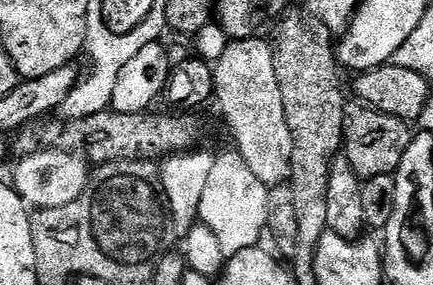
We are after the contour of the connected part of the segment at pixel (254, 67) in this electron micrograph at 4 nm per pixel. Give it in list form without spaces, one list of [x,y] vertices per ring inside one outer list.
[[[260,37],[244,39],[243,41],[230,41],[220,59],[213,62],[212,68],[214,71],[214,97],[216,98],[216,105],[218,101],[223,115],[226,116],[226,123],[230,127],[235,141],[238,143],[236,151],[244,159],[244,163],[248,163],[252,175],[256,175],[256,179],[260,179],[260,183],[264,183],[267,187],[289,182],[290,168],[292,167],[292,131],[288,131],[288,119],[284,119],[284,99],[280,99],[280,83],[276,83],[276,63],[274,62],[274,51],[271,42]]]

